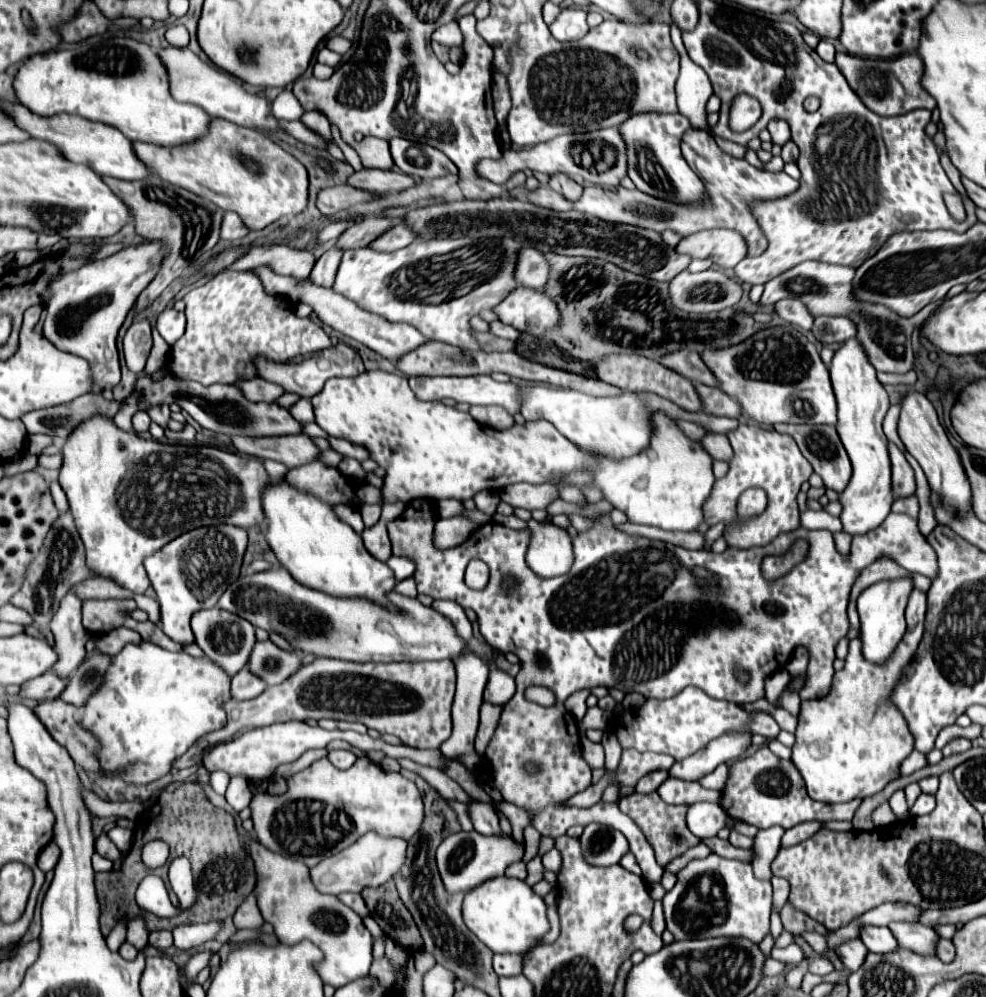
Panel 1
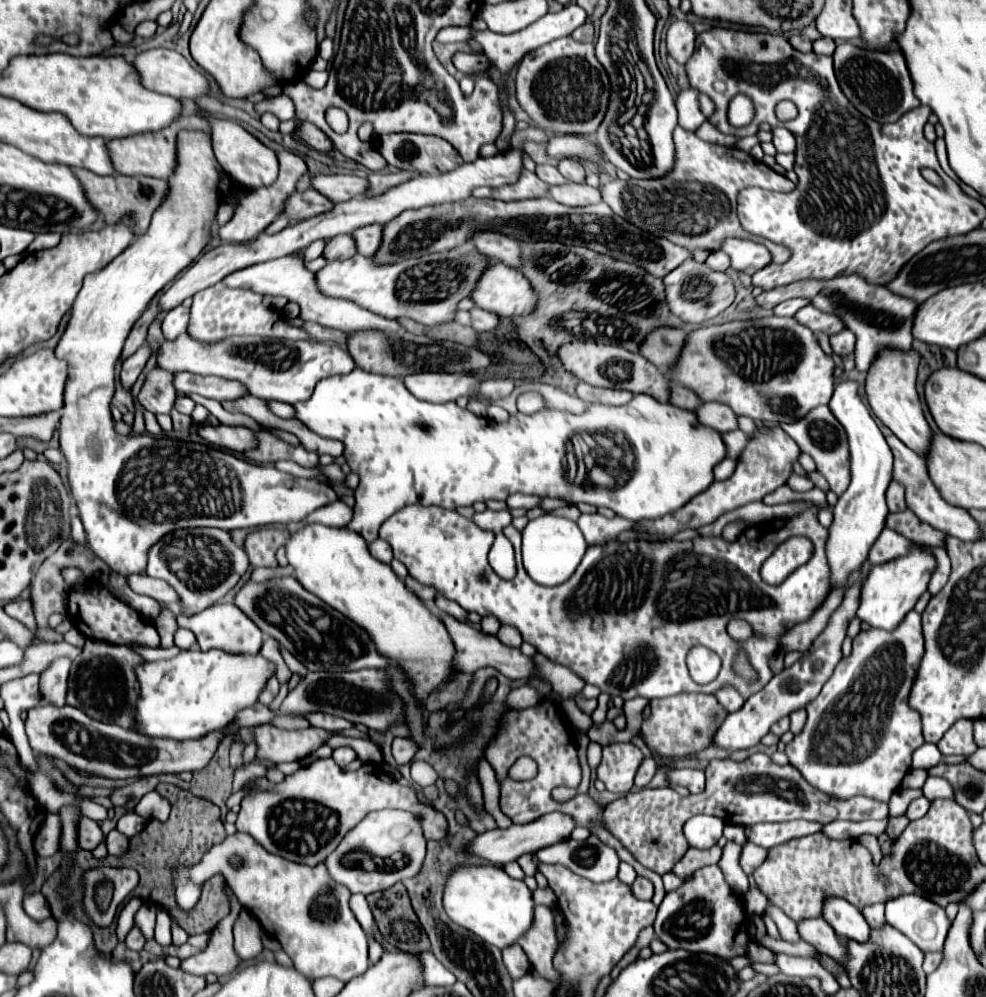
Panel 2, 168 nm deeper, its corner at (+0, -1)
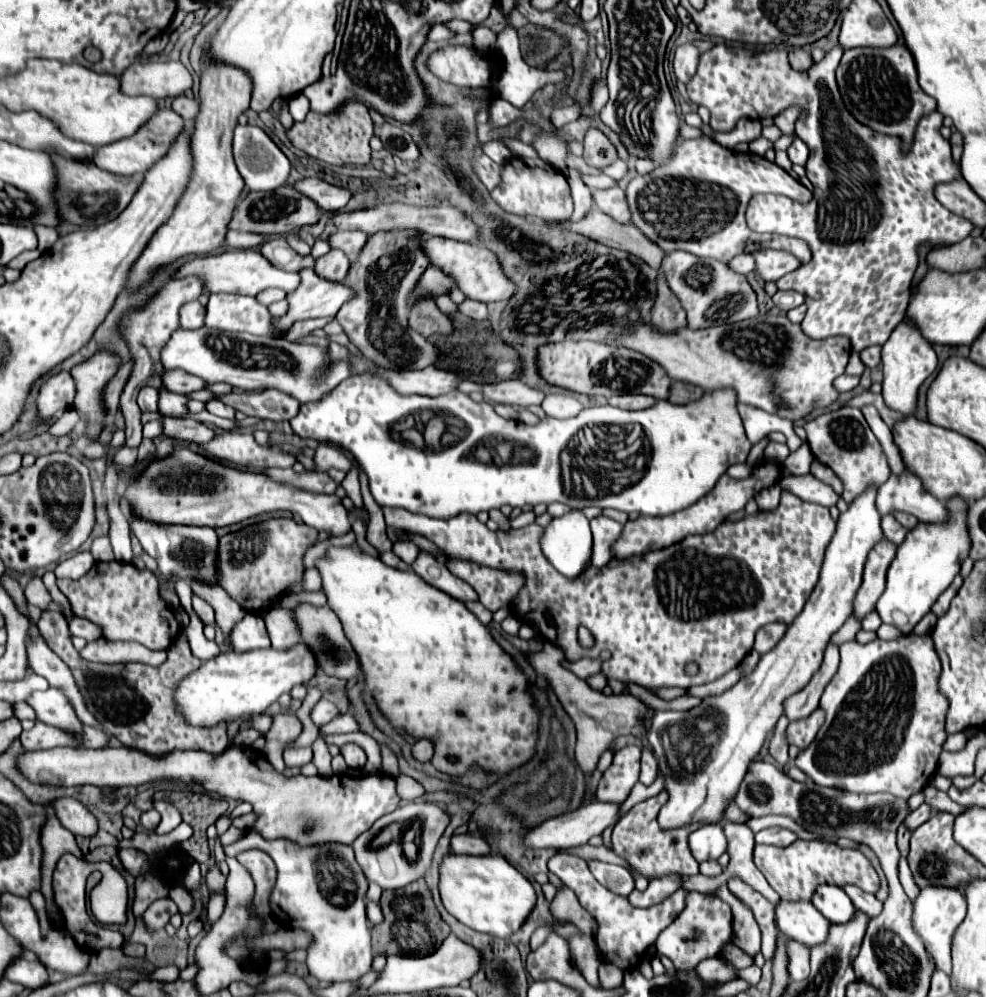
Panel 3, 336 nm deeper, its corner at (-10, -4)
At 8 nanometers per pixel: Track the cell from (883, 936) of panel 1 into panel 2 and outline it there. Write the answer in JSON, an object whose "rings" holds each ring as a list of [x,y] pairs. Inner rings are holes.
{"rings":[[[828,898],[824,902],[824,920],[836,930],[836,934],[848,940],[868,942],[872,932],[862,912],[842,898]]]}

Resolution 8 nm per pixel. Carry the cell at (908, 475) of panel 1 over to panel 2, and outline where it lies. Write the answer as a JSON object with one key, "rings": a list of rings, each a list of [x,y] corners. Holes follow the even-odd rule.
{"rings":[[[892,482],[892,484],[888,486],[888,492],[886,492],[886,502],[888,502],[888,510],[890,510],[890,512],[900,512],[900,510],[906,510],[904,486],[900,486],[900,482]]]}

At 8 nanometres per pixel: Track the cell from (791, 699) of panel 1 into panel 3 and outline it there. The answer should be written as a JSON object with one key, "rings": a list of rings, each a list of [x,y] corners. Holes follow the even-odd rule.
{"rings":[[[818,707],[810,717],[804,717],[802,721],[790,723],[788,729],[786,729],[786,741],[788,741],[788,745],[796,745],[798,749],[806,749],[814,741],[818,729],[822,727],[824,715],[826,713],[822,713],[822,709]]]}

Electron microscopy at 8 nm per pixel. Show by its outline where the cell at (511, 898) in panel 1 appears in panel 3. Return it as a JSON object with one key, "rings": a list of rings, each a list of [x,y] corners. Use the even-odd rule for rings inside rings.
{"rings":[[[450,853],[440,865],[440,897],[448,913],[474,931],[508,939],[520,929],[536,905],[536,893],[530,881],[498,855],[456,855]]]}

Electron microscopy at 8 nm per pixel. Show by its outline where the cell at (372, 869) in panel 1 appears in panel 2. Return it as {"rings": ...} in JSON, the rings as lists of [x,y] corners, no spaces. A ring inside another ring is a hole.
{"rings":[[[378,810],[370,812],[368,818],[350,830],[324,864],[330,878],[346,886],[352,894],[372,894],[416,876],[424,856],[426,840],[422,836],[418,818],[404,810]]]}

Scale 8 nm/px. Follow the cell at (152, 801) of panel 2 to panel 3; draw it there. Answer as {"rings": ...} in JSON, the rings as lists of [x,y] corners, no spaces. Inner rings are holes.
{"rings":[[[158,801],[158,803],[154,803],[154,809],[158,809],[160,815],[162,815],[160,825],[156,827],[156,833],[158,833],[158,835],[170,833],[172,829],[176,829],[176,827],[182,823],[180,811],[178,811],[176,807],[172,807],[170,803],[166,803],[166,801]]]}

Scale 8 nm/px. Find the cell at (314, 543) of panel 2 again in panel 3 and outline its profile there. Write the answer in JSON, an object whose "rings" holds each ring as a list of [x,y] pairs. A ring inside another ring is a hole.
{"rings":[[[356,545],[350,547],[330,547],[330,553],[322,559],[316,561],[316,567],[320,569],[322,575],[322,587],[326,591],[328,597],[328,605],[334,609],[334,613],[338,613],[342,627],[346,629],[346,637],[350,637],[354,651],[358,653],[358,661],[362,661],[362,677],[366,687],[370,689],[370,693],[376,699],[376,705],[380,709],[380,713],[386,717],[386,721],[394,727],[394,729],[402,729],[406,735],[416,737],[416,739],[428,739],[434,745],[434,757],[432,757],[432,765],[450,777],[462,777],[472,765],[480,765],[484,771],[488,773],[496,773],[498,777],[508,775],[512,769],[522,767],[524,763],[532,761],[536,755],[536,743],[538,743],[538,725],[540,725],[540,711],[534,707],[534,697],[532,693],[528,693],[528,677],[522,673],[522,669],[516,665],[516,661],[494,641],[494,637],[490,635],[490,631],[478,621],[478,617],[468,611],[468,607],[450,597],[448,593],[428,585],[422,577],[418,577],[414,571],[400,571],[400,569],[392,569],[386,567],[378,557],[366,555],[362,553]],[[448,755],[456,755],[458,763],[450,763],[446,757]]]}

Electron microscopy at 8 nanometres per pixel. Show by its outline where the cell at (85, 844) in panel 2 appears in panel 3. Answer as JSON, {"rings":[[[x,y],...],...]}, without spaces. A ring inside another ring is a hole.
{"rings":[[[58,797],[50,801],[58,821],[74,835],[92,837],[98,831],[96,817],[74,797]]]}

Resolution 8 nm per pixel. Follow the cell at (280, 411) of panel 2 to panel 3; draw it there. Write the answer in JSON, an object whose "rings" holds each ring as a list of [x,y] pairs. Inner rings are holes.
{"rings":[[[264,389],[260,393],[230,391],[226,395],[218,395],[216,399],[250,417],[262,417],[270,421],[288,421],[296,417],[300,409],[300,403],[294,401],[294,397],[276,389]]]}

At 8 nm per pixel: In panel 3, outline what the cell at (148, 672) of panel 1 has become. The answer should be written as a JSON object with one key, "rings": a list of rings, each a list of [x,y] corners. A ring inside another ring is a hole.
{"rings":[[[298,643],[294,649],[256,649],[248,653],[222,651],[216,659],[204,661],[200,669],[190,673],[178,687],[174,699],[178,711],[190,725],[212,727],[220,721],[234,721],[252,713],[264,713],[280,695],[290,693],[294,685],[308,683],[316,673],[314,653]]]}

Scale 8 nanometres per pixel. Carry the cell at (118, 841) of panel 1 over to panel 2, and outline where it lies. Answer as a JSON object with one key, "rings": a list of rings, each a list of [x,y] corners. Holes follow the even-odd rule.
{"rings":[[[130,812],[130,814],[124,814],[124,816],[118,820],[116,830],[122,832],[124,836],[132,838],[132,836],[136,836],[136,834],[144,828],[144,824],[146,824],[146,818],[138,816],[136,812]]]}

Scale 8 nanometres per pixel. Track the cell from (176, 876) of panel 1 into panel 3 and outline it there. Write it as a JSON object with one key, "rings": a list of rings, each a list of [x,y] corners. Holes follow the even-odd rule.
{"rings":[[[250,829],[246,835],[236,841],[234,845],[224,847],[226,855],[238,855],[246,849],[260,849],[268,853],[276,867],[278,867],[278,881],[272,889],[272,909],[280,923],[284,927],[304,929],[310,931],[314,941],[308,947],[308,959],[306,965],[310,969],[310,975],[314,975],[320,981],[356,981],[362,975],[366,975],[372,967],[372,947],[370,947],[370,925],[366,919],[366,891],[368,881],[362,873],[362,867],[356,863],[352,845],[310,845],[310,849],[302,849],[300,845],[294,845],[294,841],[278,839],[278,841],[266,841],[258,831]]]}

